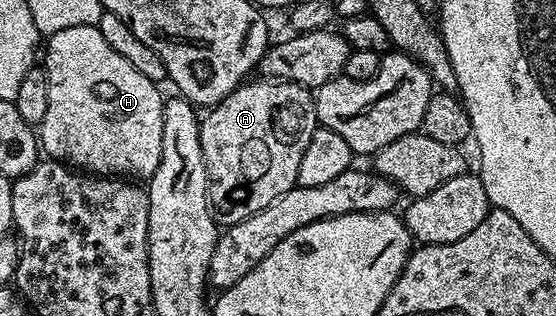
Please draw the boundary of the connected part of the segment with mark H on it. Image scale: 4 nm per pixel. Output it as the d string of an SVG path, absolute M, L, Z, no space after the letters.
M98 27L61 29L61 33L50 36L46 43L45 70L49 81L49 109L45 109L45 117L37 127L37 138L41 144L42 154L46 158L62 161L72 168L82 169L87 173L98 173L103 177L126 177L131 181L150 180L154 176L155 170L159 168L161 149L163 148L163 105L165 99L164 96L159 96L160 88L157 84L149 81L149 77L143 76L142 73L137 73L137 69L133 69L133 65L129 65L129 61L125 61L125 57L121 57L121 53L117 53L117 49L113 49L113 45L109 45L109 41L105 41L105 37L101 37Z

